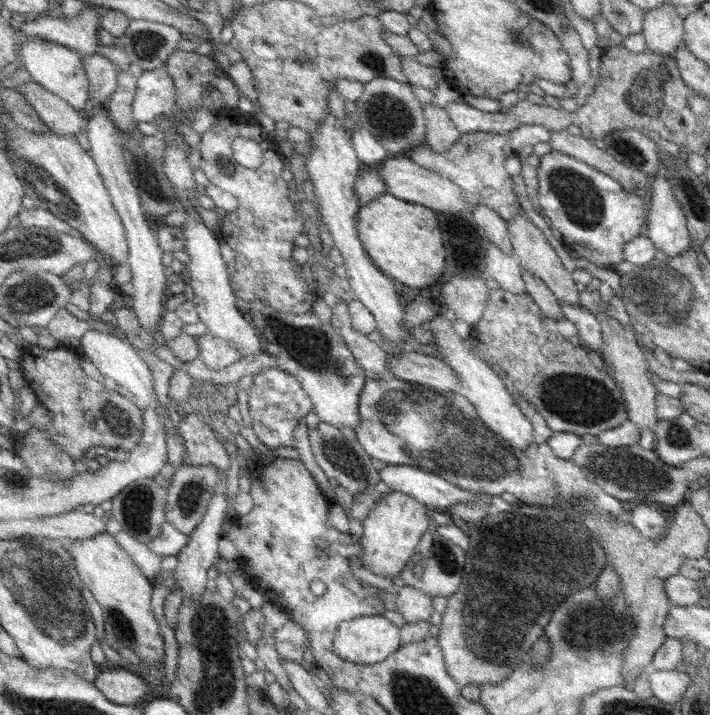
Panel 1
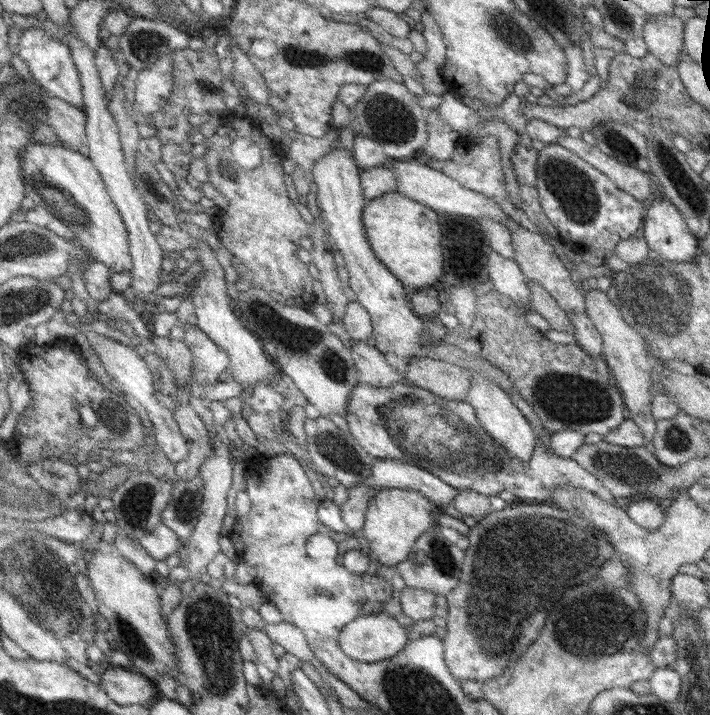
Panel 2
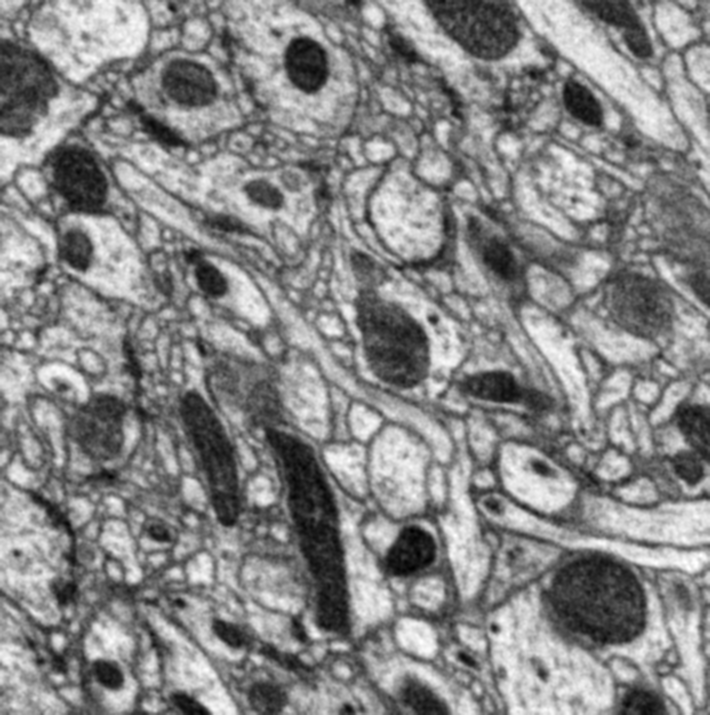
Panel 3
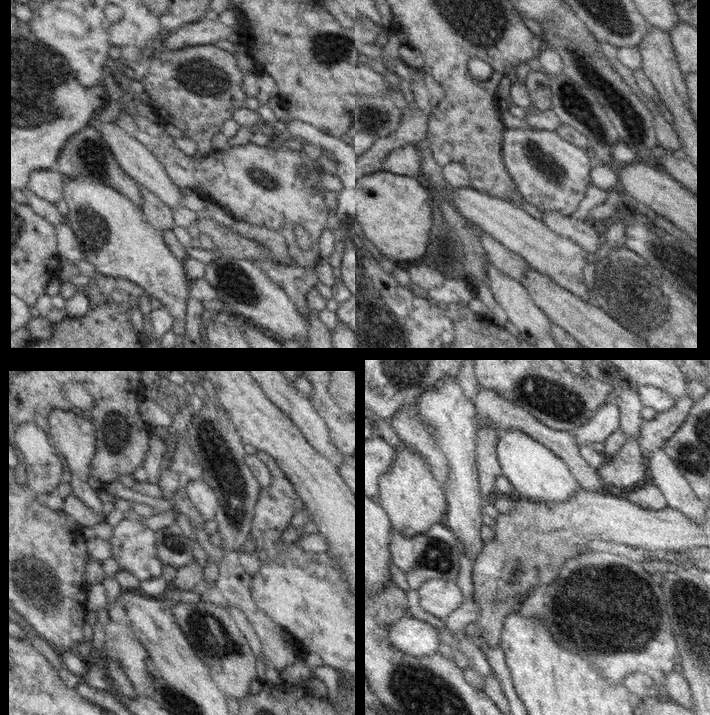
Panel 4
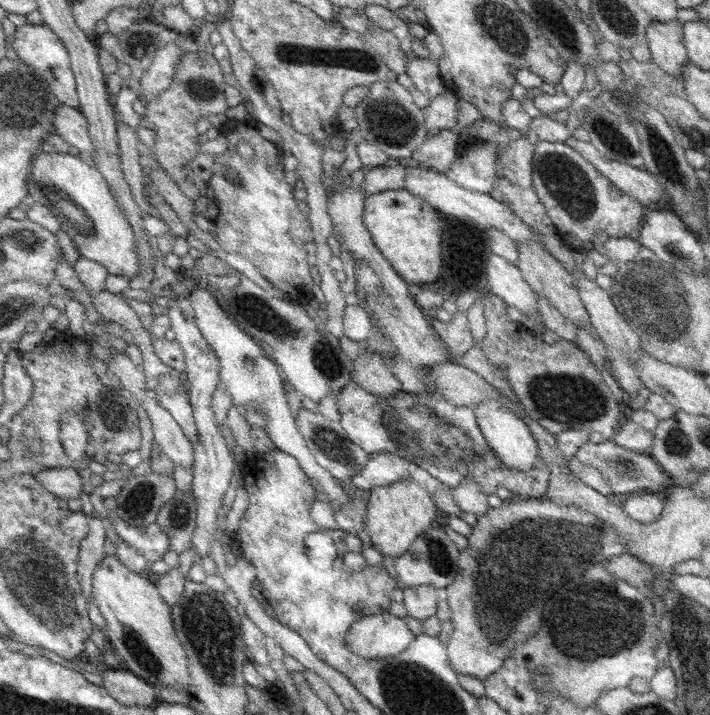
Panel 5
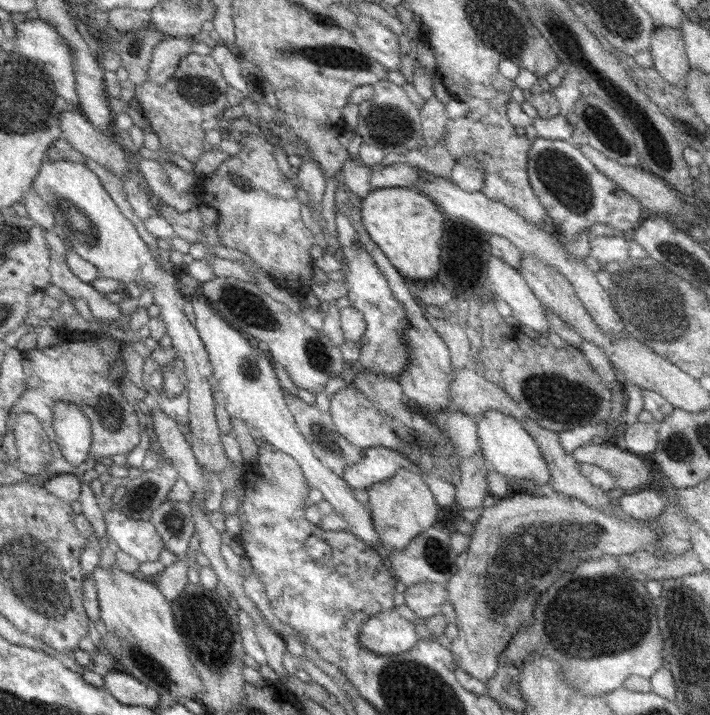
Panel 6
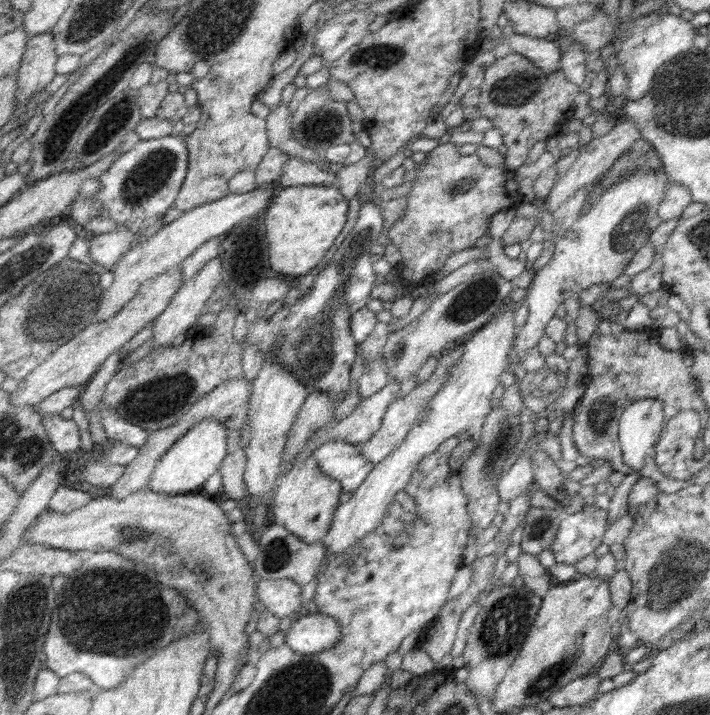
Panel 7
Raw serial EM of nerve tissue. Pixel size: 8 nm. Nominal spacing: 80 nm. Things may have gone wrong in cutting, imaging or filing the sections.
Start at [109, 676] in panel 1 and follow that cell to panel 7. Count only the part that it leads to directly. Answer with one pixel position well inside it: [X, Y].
[576, 692]

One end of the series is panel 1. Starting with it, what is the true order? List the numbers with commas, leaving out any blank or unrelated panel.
1, 2, 5, 6, 7, 4, 3

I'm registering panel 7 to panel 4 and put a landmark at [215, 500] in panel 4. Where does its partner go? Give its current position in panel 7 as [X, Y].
[502, 487]

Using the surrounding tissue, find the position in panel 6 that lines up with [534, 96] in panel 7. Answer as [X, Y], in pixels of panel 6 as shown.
[175, 96]

